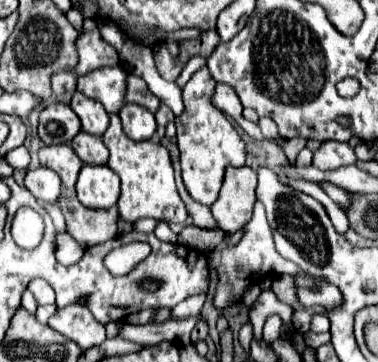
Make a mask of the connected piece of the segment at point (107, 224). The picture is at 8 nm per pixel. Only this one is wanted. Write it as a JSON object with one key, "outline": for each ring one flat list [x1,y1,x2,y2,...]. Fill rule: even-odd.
{"outline":[[61,194,57,202,67,224,67,232,81,244,81,246,95,246,107,240,113,240,119,232,117,208,109,210,89,210,85,208,77,196]]}

